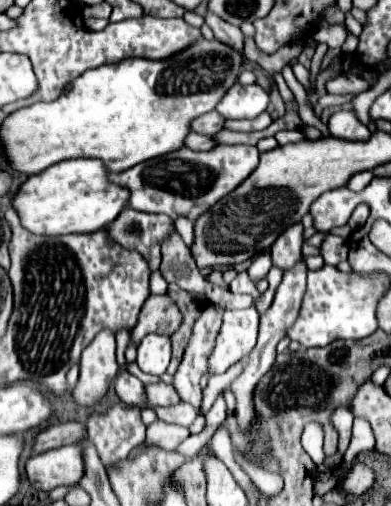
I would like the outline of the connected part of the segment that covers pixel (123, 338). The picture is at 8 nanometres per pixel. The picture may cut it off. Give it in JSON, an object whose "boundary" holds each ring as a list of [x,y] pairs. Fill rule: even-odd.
{"boundary":[[[120,329],[120,331],[116,333],[116,341],[118,341],[118,351],[116,351],[116,355],[118,355],[118,363],[124,365],[124,363],[126,363],[126,359],[124,359],[124,351],[126,351],[128,343],[130,343],[130,335],[128,335],[128,331],[126,331],[126,329]]]}

